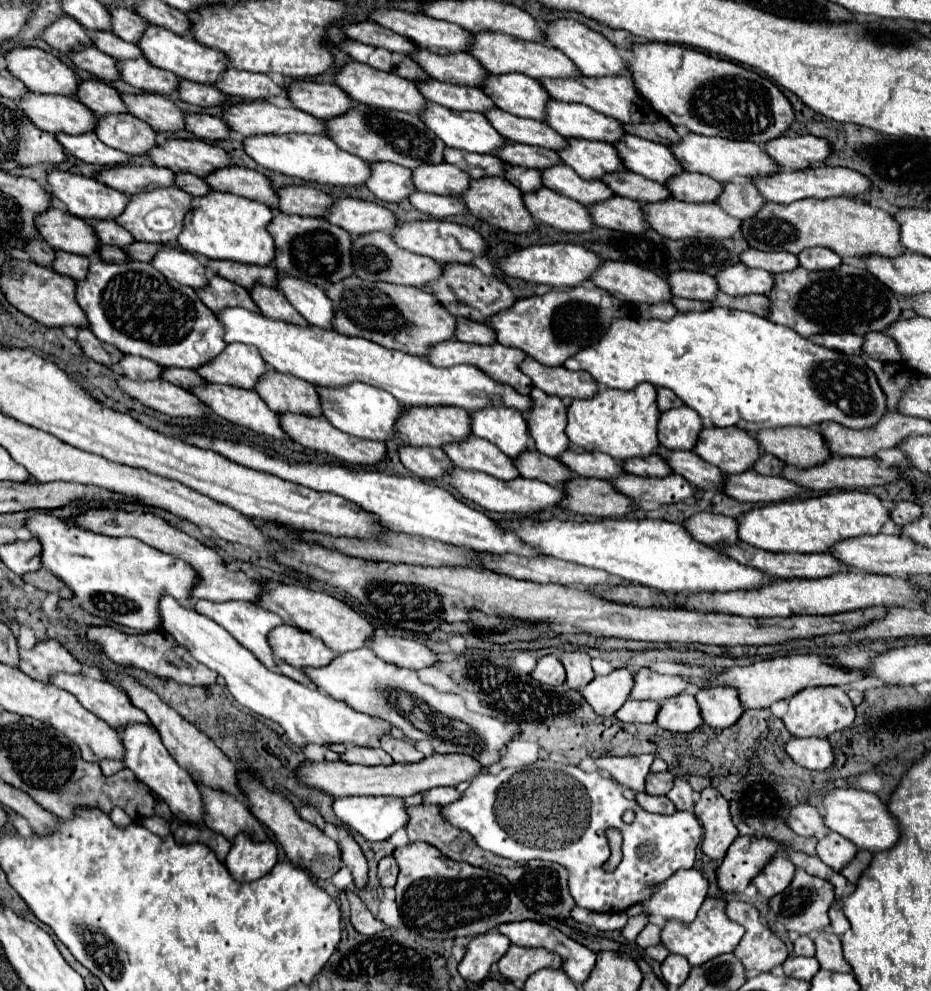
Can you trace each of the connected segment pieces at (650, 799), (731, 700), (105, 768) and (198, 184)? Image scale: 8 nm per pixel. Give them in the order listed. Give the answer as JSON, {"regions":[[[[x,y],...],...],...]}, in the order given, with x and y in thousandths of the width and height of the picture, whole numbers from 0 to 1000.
{"regions":[[[[684,799],[682,801],[684,811],[695,817],[695,819],[704,819],[704,821],[721,821],[725,815],[721,815],[721,809],[716,807],[716,803],[699,803],[695,799]]],[[[787,692],[755,694],[747,704],[751,708],[757,731],[764,735],[783,735],[800,718],[794,706],[794,698]]],[[[112,766],[107,770],[107,775],[111,782],[119,783],[132,776],[133,770],[125,767]]],[[[197,174],[188,176],[188,188],[205,198],[218,198],[218,196],[222,196],[222,192],[227,192],[218,180],[214,180],[209,176],[197,176]]]]}

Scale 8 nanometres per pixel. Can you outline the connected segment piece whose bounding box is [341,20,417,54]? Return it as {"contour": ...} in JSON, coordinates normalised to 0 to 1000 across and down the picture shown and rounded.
{"contour":[[[383,22],[383,24],[371,24],[366,26],[368,34],[377,40],[383,40],[383,42],[390,42],[390,44],[396,44],[396,46],[407,46],[407,48],[416,48],[416,50],[422,50],[422,52],[431,52],[431,54],[441,54],[448,46],[420,32],[418,28],[411,28],[403,22]]]}

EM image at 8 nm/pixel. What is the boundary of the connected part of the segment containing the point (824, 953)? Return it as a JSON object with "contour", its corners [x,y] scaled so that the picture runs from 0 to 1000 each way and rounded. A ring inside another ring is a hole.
{"contour":[[[884,938],[880,940],[880,945],[875,947],[875,955],[878,955],[878,971],[884,979],[893,979],[893,981],[914,981],[914,975],[908,971],[905,961],[903,961],[903,947],[899,942],[895,942],[893,938]]]}

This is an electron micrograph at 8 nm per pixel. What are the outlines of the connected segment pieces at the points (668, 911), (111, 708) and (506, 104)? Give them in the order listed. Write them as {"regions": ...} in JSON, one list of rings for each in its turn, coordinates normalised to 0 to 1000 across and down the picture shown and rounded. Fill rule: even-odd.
{"regions":[[[[729,878],[716,886],[701,900],[697,910],[691,910],[693,920],[699,924],[710,924],[714,928],[747,928],[755,908],[759,904],[759,888],[751,878]]],[[[57,680],[55,690],[61,694],[68,694],[76,698],[96,718],[113,727],[119,735],[130,735],[139,729],[156,729],[160,731],[160,725],[156,718],[145,714],[139,708],[139,702],[126,694],[124,690],[100,684],[96,680]]],[[[547,73],[547,75],[525,75],[519,81],[517,91],[530,101],[530,105],[551,117],[560,119],[573,119],[573,121],[585,121],[585,105],[590,101],[583,87],[579,87],[579,81],[570,81],[568,77]]]]}

